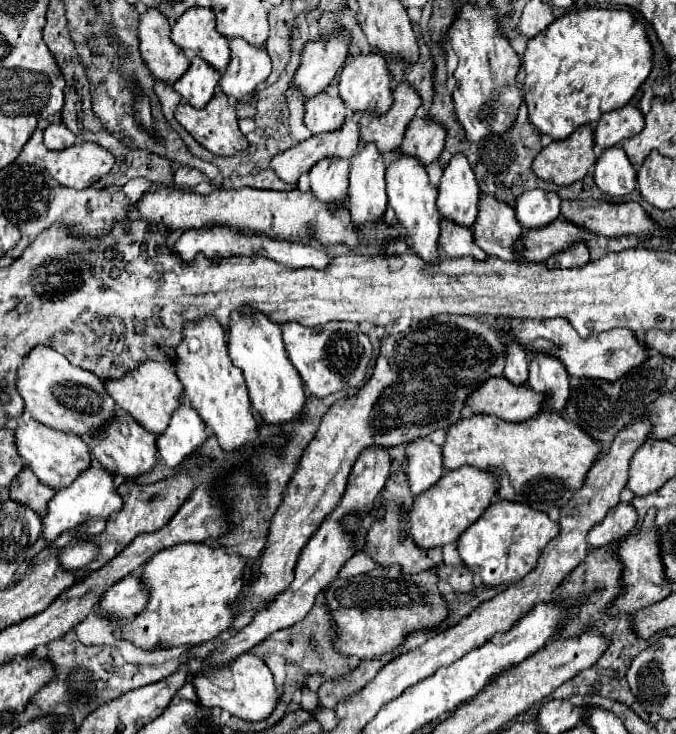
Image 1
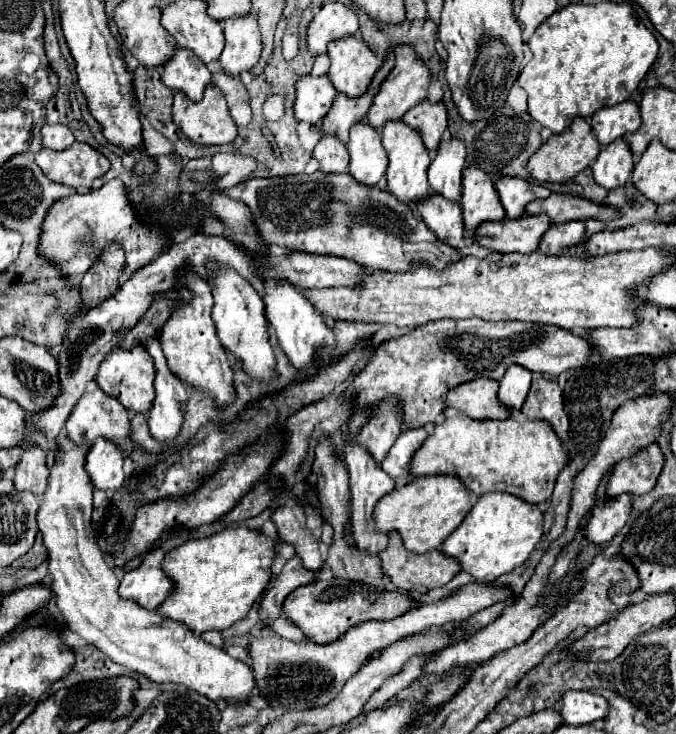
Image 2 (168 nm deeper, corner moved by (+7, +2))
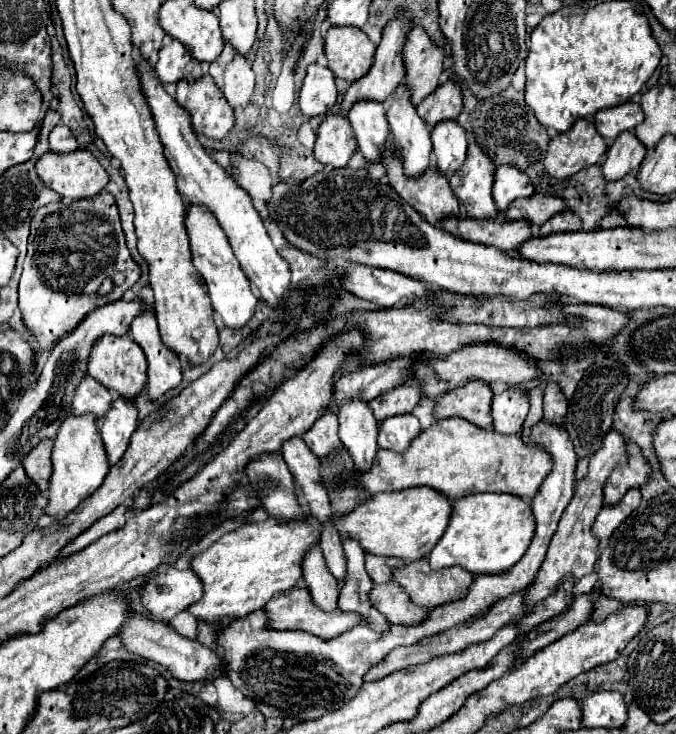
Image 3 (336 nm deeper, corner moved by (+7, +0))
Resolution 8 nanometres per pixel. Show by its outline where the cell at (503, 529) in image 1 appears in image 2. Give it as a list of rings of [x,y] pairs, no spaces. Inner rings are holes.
[[[492,492],[480,496],[462,524],[442,542],[442,552],[460,560],[462,570],[472,578],[488,584],[498,576],[522,566],[534,546],[542,538],[542,512],[536,504],[528,504],[508,492]]]

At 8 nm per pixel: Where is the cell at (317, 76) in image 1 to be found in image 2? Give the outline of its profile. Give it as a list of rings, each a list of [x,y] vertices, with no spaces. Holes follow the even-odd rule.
[[[328,2],[308,26],[308,48],[314,56],[324,54],[330,40],[350,36],[356,30],[358,14],[342,2]]]

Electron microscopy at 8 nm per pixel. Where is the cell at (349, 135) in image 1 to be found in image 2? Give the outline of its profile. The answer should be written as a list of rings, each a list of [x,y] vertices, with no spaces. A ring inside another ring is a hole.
[[[390,50],[386,60],[380,66],[380,70],[376,72],[372,84],[364,92],[364,96],[348,98],[346,94],[338,94],[328,116],[322,122],[322,134],[338,134],[340,140],[348,142],[348,130],[352,128],[352,124],[356,124],[358,120],[362,120],[368,114],[368,110],[372,106],[372,98],[380,90],[380,84],[386,80],[392,66],[394,66],[394,52]]]

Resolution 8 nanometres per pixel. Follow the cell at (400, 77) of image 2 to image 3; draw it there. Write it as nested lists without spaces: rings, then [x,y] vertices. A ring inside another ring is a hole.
[[[412,28],[406,36],[402,58],[406,66],[404,84],[410,92],[410,100],[418,106],[428,94],[438,88],[438,78],[442,74],[444,50],[434,46],[424,28]]]

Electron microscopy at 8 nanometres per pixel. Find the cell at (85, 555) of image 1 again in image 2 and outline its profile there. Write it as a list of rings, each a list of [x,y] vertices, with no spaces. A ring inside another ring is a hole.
[[[58,436],[58,444],[60,448],[56,450],[48,488],[42,496],[36,520],[48,548],[56,604],[68,628],[100,648],[116,664],[140,672],[154,682],[184,684],[212,702],[244,702],[254,688],[248,664],[228,656],[222,648],[208,644],[184,624],[164,618],[158,612],[150,612],[134,600],[126,600],[118,594],[120,574],[114,574],[106,564],[90,524],[94,484],[84,466],[90,446],[74,444],[66,436]]]

